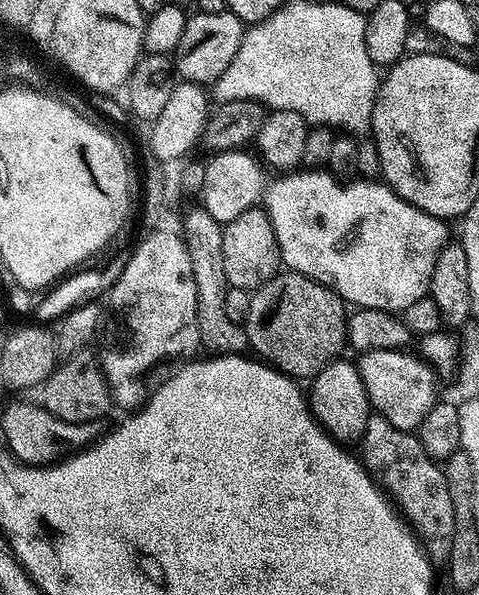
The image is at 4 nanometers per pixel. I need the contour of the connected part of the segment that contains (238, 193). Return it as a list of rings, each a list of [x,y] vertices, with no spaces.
[[[233,150],[230,152],[216,152],[212,161],[204,164],[206,170],[206,178],[202,189],[202,206],[215,218],[218,223],[223,226],[229,224],[234,218],[238,218],[238,214],[249,212],[255,209],[260,203],[260,195],[264,192],[263,211],[267,212],[270,222],[274,226],[274,234],[278,238],[278,246],[280,247],[280,259],[285,269],[293,272],[301,272],[306,278],[310,278],[314,282],[318,282],[322,286],[326,286],[330,290],[334,290],[344,301],[345,305],[355,306],[356,308],[373,308],[374,310],[382,310],[393,314],[403,313],[406,306],[410,306],[410,302],[418,302],[418,298],[429,295],[432,287],[432,275],[436,269],[438,262],[438,254],[450,242],[448,236],[449,225],[438,219],[436,216],[426,214],[422,210],[418,210],[418,206],[414,206],[410,202],[406,202],[400,197],[393,188],[389,188],[387,184],[376,178],[352,178],[345,182],[343,179],[337,178],[327,170],[321,172],[304,172],[305,170],[288,170],[283,174],[276,174],[272,181],[264,188],[264,172],[266,168],[263,163],[255,155],[251,156],[248,150]]]

